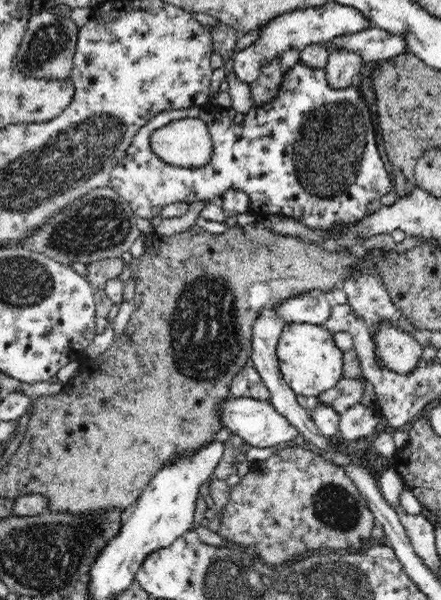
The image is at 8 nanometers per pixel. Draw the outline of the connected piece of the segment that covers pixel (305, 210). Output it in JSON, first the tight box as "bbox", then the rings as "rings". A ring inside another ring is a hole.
{"bbox":[110,62,393,229],"rings":[[[298,62],[290,72],[284,73],[282,78],[282,84],[280,84],[278,96],[271,100],[269,103],[261,104],[260,106],[254,106],[248,114],[245,115],[242,126],[236,126],[232,119],[226,118],[224,112],[224,117],[222,114],[214,114],[211,111],[205,111],[203,108],[185,108],[176,109],[169,111],[157,112],[152,116],[152,118],[138,129],[138,133],[134,136],[132,144],[126,148],[125,156],[114,166],[111,173],[110,187],[112,188],[121,198],[124,198],[129,206],[133,209],[136,216],[142,218],[148,218],[150,221],[152,218],[160,215],[162,211],[169,204],[184,203],[187,205],[192,205],[198,201],[218,201],[222,196],[231,189],[242,190],[249,195],[250,207],[257,215],[268,216],[269,214],[278,214],[278,216],[286,216],[287,218],[294,218],[294,220],[299,220],[310,229],[325,229],[335,225],[336,223],[354,222],[360,220],[363,216],[367,215],[368,205],[376,199],[382,199],[385,195],[388,195],[393,188],[393,182],[391,176],[386,172],[386,166],[382,162],[380,157],[380,152],[376,147],[375,131],[372,124],[372,116],[368,111],[368,107],[364,104],[364,101],[358,95],[358,89],[356,89],[356,84],[350,86],[350,88],[345,88],[344,90],[334,90],[329,87],[326,82],[325,71],[320,68],[308,68],[302,62]],[[179,118],[199,118],[206,121],[209,127],[210,135],[213,141],[213,150],[211,155],[211,160],[206,164],[206,166],[200,169],[184,169],[181,167],[169,167],[161,165],[158,157],[152,152],[150,148],[151,135],[156,129],[166,126],[168,121],[176,120]]]}

